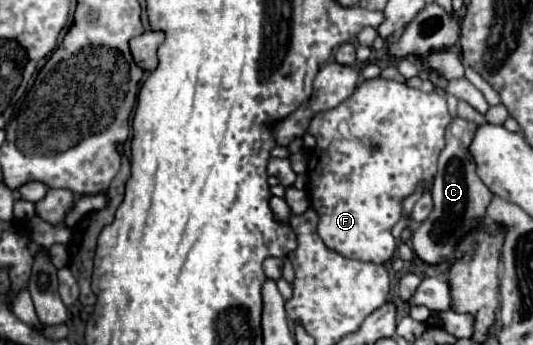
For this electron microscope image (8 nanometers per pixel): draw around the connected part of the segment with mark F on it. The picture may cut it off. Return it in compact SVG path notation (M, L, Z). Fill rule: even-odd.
M383 77L365 79L339 107L317 113L309 125L309 133L317 139L307 175L307 193L311 209L319 215L319 237L323 243L341 253L343 257L371 263L385 263L395 253L395 239L391 227L401 219L401 201L415 193L417 185L429 183L437 173L437 157L445 145L445 129L451 117L445 97L437 93L423 93L407 87L405 83L389 81Z

